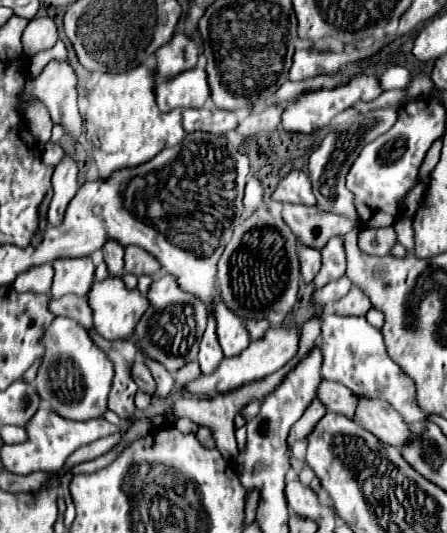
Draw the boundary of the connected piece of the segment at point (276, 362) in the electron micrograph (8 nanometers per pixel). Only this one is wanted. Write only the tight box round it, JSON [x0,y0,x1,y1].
[184,328,300,396]

